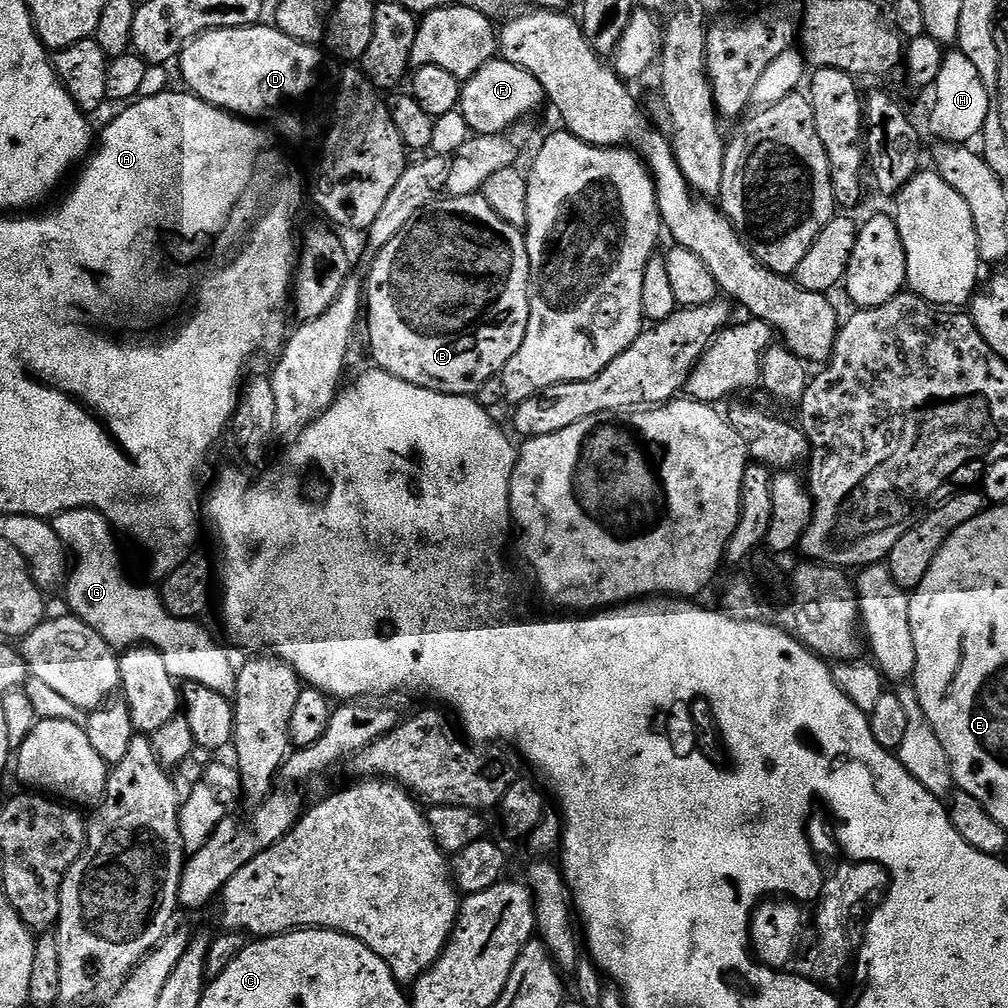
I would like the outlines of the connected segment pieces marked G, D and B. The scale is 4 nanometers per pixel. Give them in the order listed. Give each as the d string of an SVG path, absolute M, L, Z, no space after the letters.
M75 508L69 512L60 512L56 516L51 517L50 520L52 529L58 534L58 538L64 544L64 547L68 549L69 553L74 557L74 567L71 569L70 575L66 581L66 589L68 588L68 604L72 609L70 609L71 615L81 620L95 630L101 638L113 650L127 650L129 648L134 648L137 646L147 646L149 648L156 648L161 654L162 658L166 658L166 670L170 670L170 674L176 677L177 681L180 682L198 682L202 686L210 686L211 688L216 687L218 694L232 698L236 695L236 675L238 673L237 661L232 661L232 656L207 632L206 629L200 625L200 622L196 620L179 620L176 616L171 616L171 614L164 608L163 602L160 600L160 593L155 587L153 588L139 588L136 584L131 584L128 581L128 576L126 573L120 569L120 552L116 548L112 548L112 535L114 535L114 529L111 524L108 523L108 519L102 515L101 512L96 511L95 508Z
M261 22L259 24L251 24L248 28L210 30L209 32L203 32L198 39L191 40L190 43L180 51L178 57L180 76L184 79L183 87L191 92L192 95L198 97L199 100L205 100L210 106L221 108L223 112L231 112L234 116L243 116L246 120L260 122L260 119L268 120L273 116L273 118L276 119L277 130L280 131L286 139L293 140L296 144L305 144L306 147L313 148L314 151L320 152L320 157L316 160L316 173L312 176L312 196L316 199L317 206L329 216L327 219L331 221L333 225L341 224L344 228L360 228L360 230L366 230L372 225L374 218L378 218L379 212L382 211L383 204L386 203L386 197L390 195L390 190L394 190L394 186L398 186L398 178L402 178L404 169L407 168L410 163L409 149L405 148L402 142L402 134L398 134L398 126L394 126L394 122L390 118L388 105L382 99L381 93L369 84L367 76L364 75L359 67L345 66L343 63L329 58L319 47L298 42L294 38L282 34L274 26L268 25L267 28L266 25L267 23Z
M482 195L458 196L437 200L428 205L420 215L413 218L382 251L375 253L372 270L366 279L366 322L368 318L368 348L372 351L371 363L383 372L394 374L394 378L402 378L402 382L410 382L414 386L429 388L435 392L445 392L451 396L472 396L490 378L503 373L506 362L518 354L518 346L522 346L522 338L526 338L526 326L530 322L530 298L532 297L532 275L530 274L530 258L526 250L524 232L510 226L494 214L490 202Z

